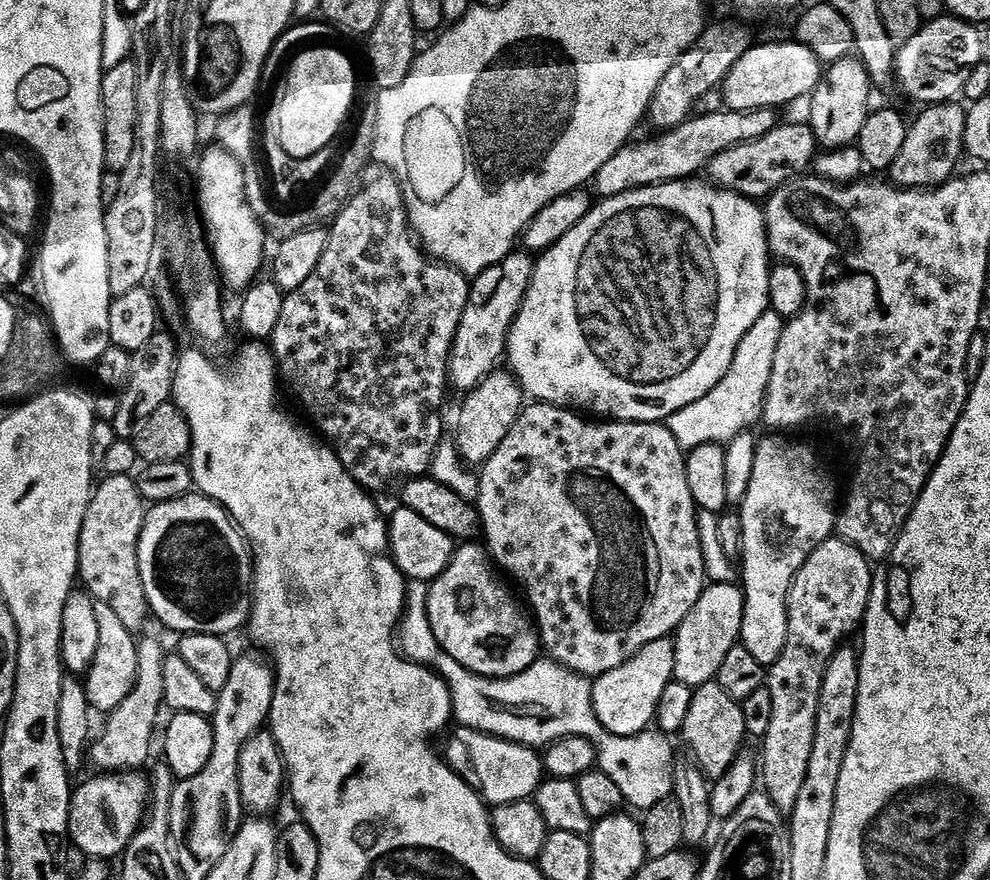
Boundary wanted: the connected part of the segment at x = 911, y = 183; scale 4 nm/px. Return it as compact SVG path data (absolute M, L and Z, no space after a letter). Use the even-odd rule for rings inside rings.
M960 102L933 104L921 112L924 113L916 121L909 123L906 142L902 142L902 151L894 158L890 169L891 183L897 188L939 188L957 175L956 167L966 156L964 135L968 114L965 105Z

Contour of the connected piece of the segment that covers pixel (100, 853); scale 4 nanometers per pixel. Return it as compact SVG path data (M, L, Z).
M140 770L126 772L110 772L96 774L84 785L77 787L72 793L72 805L70 806L70 826L68 835L74 845L75 851L85 852L88 858L96 862L112 862L112 859L123 857L124 851L130 846L130 842L137 834L150 811L150 780L144 777Z

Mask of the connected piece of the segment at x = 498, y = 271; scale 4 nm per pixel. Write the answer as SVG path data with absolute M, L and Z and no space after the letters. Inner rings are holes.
M516 250L471 281L466 310L462 310L462 322L458 322L452 355L448 358L448 378L451 387L456 387L460 394L474 391L488 375L497 371L496 363L505 359L508 335L524 304L533 271L533 257L527 251Z

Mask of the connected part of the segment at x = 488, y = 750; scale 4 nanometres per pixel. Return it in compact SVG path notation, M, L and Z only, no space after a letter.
M457 727L456 740L464 751L462 775L479 792L484 803L492 808L501 808L510 802L531 800L546 779L543 755L535 747L503 740L490 734Z

